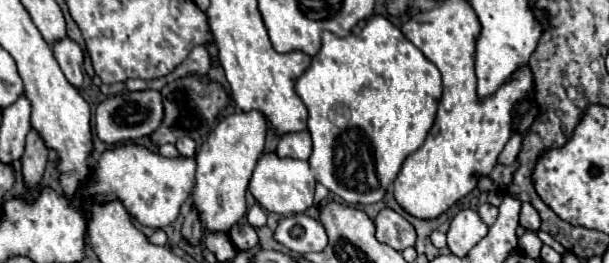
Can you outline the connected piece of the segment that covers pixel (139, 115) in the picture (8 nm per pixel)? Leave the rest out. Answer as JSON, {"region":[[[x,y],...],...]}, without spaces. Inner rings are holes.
{"region":[[[141,90],[141,92],[121,92],[117,96],[111,96],[103,100],[97,106],[95,112],[95,130],[99,140],[107,144],[121,144],[121,142],[133,142],[137,138],[153,134],[163,118],[163,102],[161,94],[157,90]]]}

